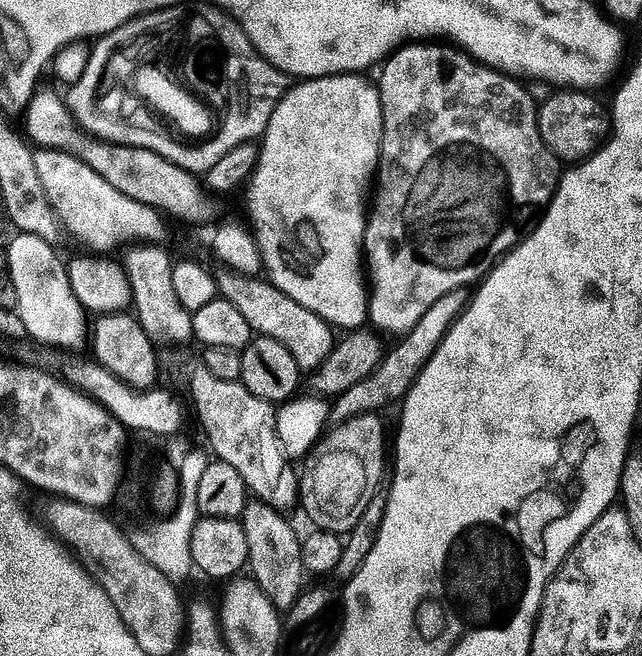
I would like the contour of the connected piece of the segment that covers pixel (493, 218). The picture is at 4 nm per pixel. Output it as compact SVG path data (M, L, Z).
M416 42L393 52L388 60L392 68L386 69L381 74L380 80L378 79L380 101L384 111L382 129L384 137L380 151L378 183L374 188L374 203L371 205L364 229L364 254L366 272L370 277L368 318L371 327L380 334L389 332L394 338L405 337L408 332L414 330L424 319L421 313L428 308L429 304L447 301L447 296L451 292L458 291L459 288L470 287L471 289L479 285L484 277L520 243L525 233L533 227L541 209L552 203L562 175L561 161L548 148L548 141L541 132L541 121L538 119L538 114L536 118L536 108L532 105L531 94L524 92L521 96L514 96L517 83L495 70L484 70L480 77L476 77L472 72L460 72L456 76L457 81L452 80L448 84L448 68L473 67L474 61L463 51L455 47L443 48L442 45L444 44L440 42Z

